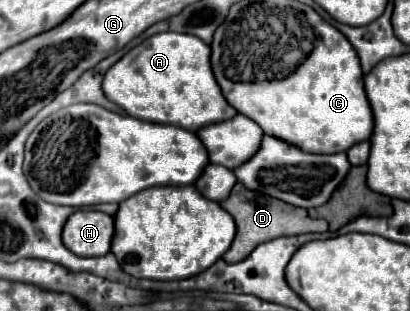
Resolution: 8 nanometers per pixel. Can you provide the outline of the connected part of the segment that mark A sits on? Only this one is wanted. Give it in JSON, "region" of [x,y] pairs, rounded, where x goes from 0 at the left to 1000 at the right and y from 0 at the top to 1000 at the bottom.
{"region":[[[432,103],[378,109],[320,154],[261,225],[251,296],[324,379],[378,399],[422,399],[461,424],[480,424],[510,399],[578,373],[578,354],[529,283],[510,180],[515,154],[495,129],[480,129],[480,116]]]}

